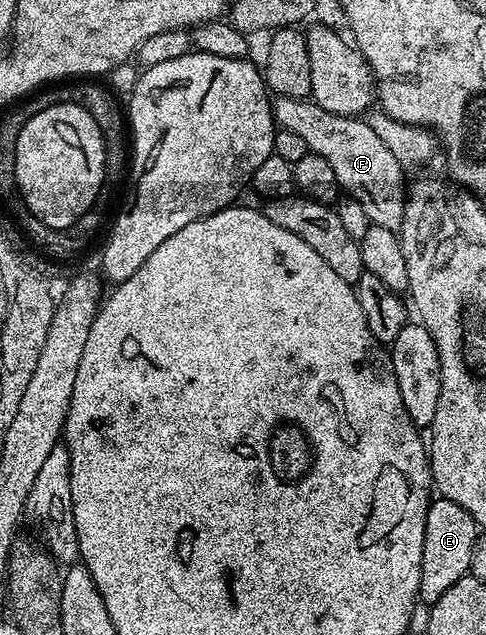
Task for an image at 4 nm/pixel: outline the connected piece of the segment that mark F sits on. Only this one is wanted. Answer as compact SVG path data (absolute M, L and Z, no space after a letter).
M278 96L272 105L275 123L283 130L297 132L309 144L310 153L324 156L324 160L332 164L339 187L364 207L373 225L401 231L408 197L406 174L388 145L376 136L366 120L333 114L320 108L313 100L301 98Z

